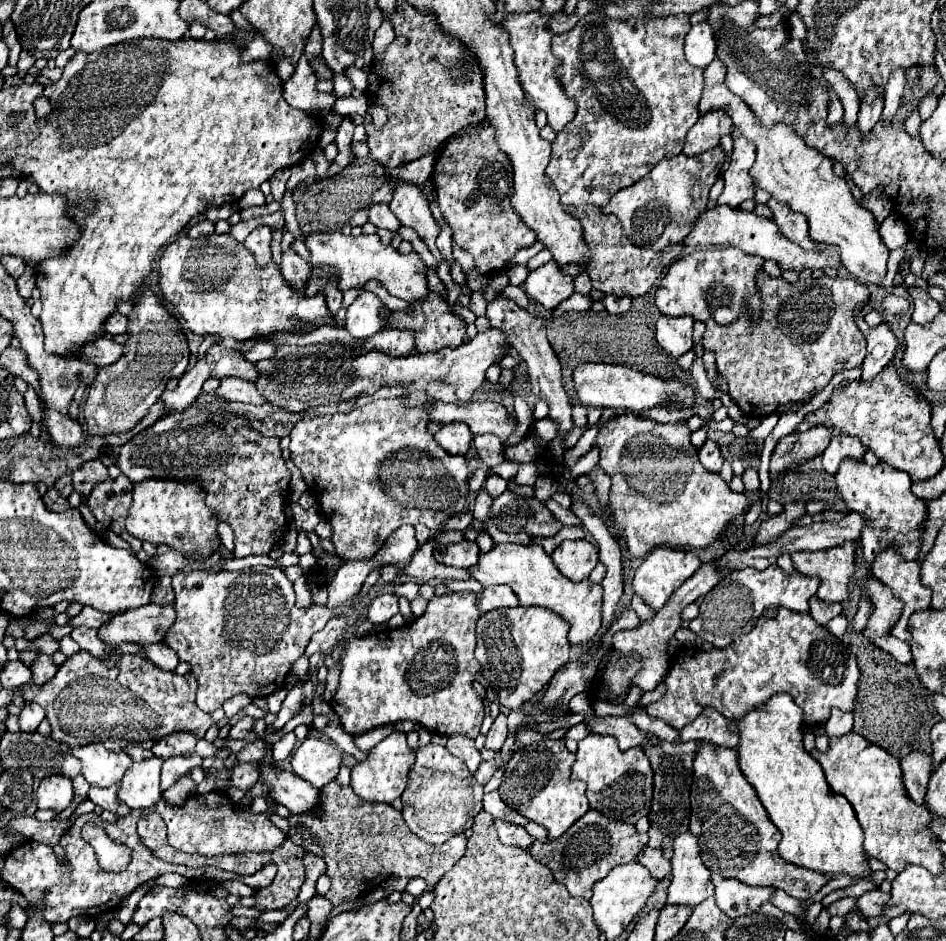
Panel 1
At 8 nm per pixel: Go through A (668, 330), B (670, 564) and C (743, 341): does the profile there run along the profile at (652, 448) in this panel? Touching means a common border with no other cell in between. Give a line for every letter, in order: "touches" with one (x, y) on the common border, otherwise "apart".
A: apart
B: touches (669, 547)
C: apart

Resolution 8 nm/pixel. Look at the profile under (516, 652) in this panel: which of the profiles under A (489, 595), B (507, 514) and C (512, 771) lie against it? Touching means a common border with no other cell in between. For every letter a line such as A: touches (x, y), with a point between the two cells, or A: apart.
A: touches (500, 608)
B: apart
C: apart

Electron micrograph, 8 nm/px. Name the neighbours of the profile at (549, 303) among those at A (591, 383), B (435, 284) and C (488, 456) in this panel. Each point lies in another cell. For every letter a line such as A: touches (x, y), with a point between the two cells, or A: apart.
A: apart
B: apart
C: apart

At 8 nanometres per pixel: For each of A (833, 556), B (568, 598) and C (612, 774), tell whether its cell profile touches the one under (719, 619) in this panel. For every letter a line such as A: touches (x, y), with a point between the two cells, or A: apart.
A: touches (811, 576)
B: apart
C: apart

